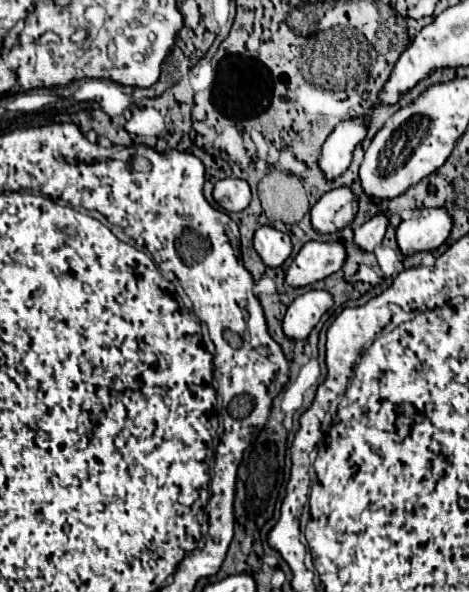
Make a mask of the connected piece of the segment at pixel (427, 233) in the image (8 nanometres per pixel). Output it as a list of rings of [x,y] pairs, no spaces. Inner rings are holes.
[[[443,208],[415,210],[409,220],[403,220],[397,228],[397,242],[403,254],[419,250],[439,248],[451,234],[451,214]]]

